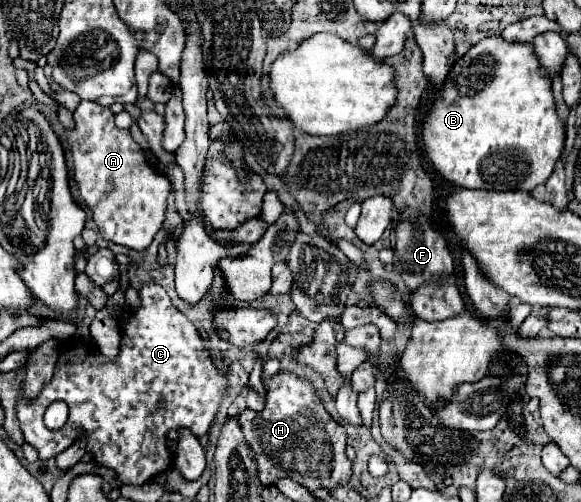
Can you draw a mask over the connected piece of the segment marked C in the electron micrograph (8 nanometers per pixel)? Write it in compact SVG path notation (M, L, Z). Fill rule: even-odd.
M149 280L139 290L139 308L121 322L119 356L115 360L105 358L97 348L85 340L69 338L59 344L59 358L53 378L41 388L39 396L27 398L23 392L17 398L17 418L25 442L31 444L41 460L53 458L69 448L81 436L87 438L87 452L99 466L107 466L115 472L115 484L143 486L161 472L165 474L173 466L173 452L167 446L167 432L173 428L189 428L193 434L207 434L215 414L219 412L223 394L227 392L227 376L213 364L209 352L203 346L199 330L183 316L169 300L163 286ZM51 402L65 402L69 406L69 418L61 430L49 430L43 422L43 414Z

